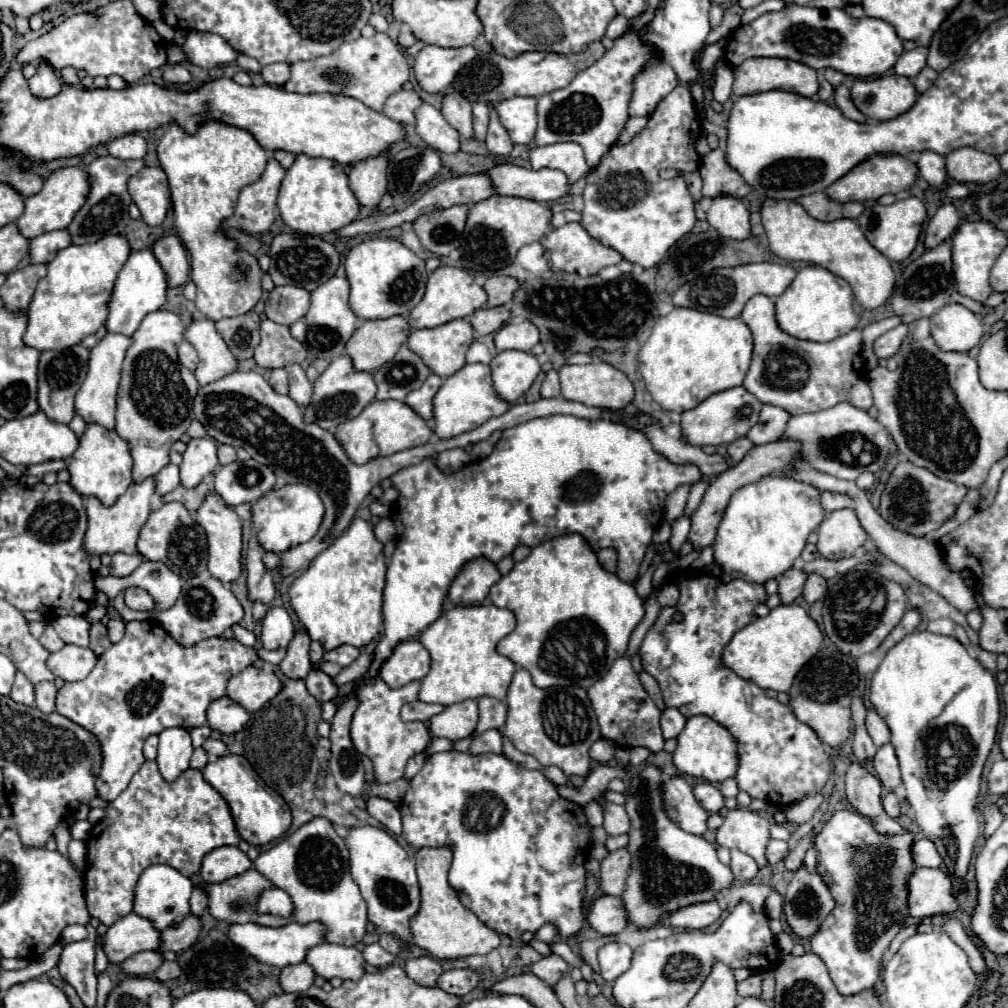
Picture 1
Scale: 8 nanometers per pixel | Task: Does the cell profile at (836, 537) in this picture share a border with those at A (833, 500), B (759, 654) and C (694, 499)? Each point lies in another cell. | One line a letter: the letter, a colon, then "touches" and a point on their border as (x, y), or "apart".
A: touches (838, 509)
B: apart
C: apart

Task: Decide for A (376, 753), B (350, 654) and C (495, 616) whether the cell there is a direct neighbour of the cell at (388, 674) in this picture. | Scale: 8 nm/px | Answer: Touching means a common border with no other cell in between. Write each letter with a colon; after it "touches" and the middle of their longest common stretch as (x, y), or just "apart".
A: touches (398, 687)
B: apart
C: touches (430, 658)

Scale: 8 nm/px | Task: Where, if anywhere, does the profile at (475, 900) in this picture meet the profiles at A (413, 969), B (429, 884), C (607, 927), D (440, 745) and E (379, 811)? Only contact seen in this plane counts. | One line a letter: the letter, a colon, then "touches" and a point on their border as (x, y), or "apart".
A: apart
B: touches (456, 889)
C: touches (585, 917)
D: touches (440, 752)
E: touches (401, 818)

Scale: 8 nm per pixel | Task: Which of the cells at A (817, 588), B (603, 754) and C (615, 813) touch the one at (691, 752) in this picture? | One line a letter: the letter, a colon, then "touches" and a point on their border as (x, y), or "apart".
A: apart
B: apart
C: apart

